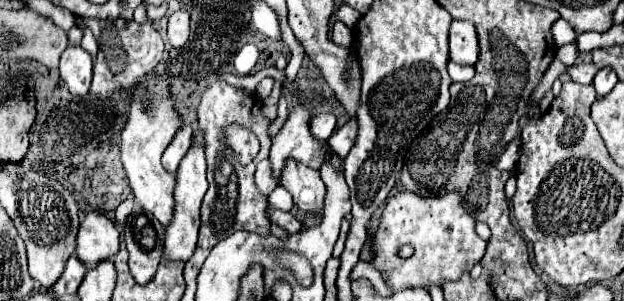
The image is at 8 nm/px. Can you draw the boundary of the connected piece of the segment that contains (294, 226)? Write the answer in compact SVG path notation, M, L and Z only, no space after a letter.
M267 205L267 217L271 223L277 223L287 233L299 233L301 231L301 223L290 212L279 211L273 205Z

